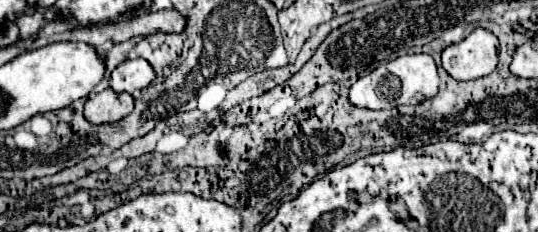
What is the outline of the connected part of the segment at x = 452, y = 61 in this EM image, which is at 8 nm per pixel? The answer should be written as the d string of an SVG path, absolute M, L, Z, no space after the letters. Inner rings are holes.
M477 28L463 42L443 50L443 68L455 80L475 80L487 76L499 62L497 44L499 42L491 32Z

